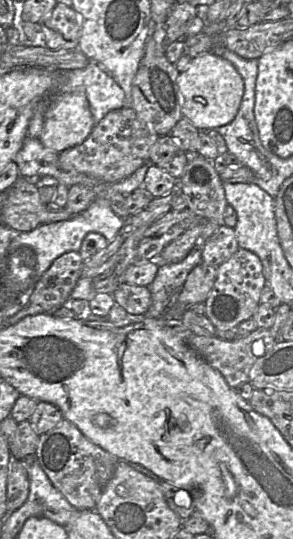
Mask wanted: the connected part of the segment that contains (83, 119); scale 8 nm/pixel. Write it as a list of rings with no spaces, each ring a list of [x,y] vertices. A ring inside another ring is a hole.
[[[84,93],[54,94],[46,101],[40,142],[60,153],[82,144],[94,127]]]

